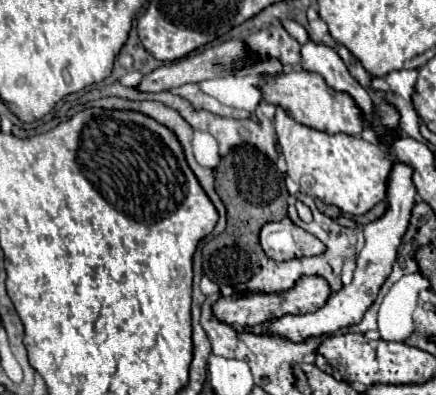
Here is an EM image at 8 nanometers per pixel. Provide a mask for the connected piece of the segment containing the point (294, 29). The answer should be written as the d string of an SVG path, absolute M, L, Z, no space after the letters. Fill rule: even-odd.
M282 19L281 23L288 33L301 45L305 44L309 40L307 31L298 22L289 19Z

